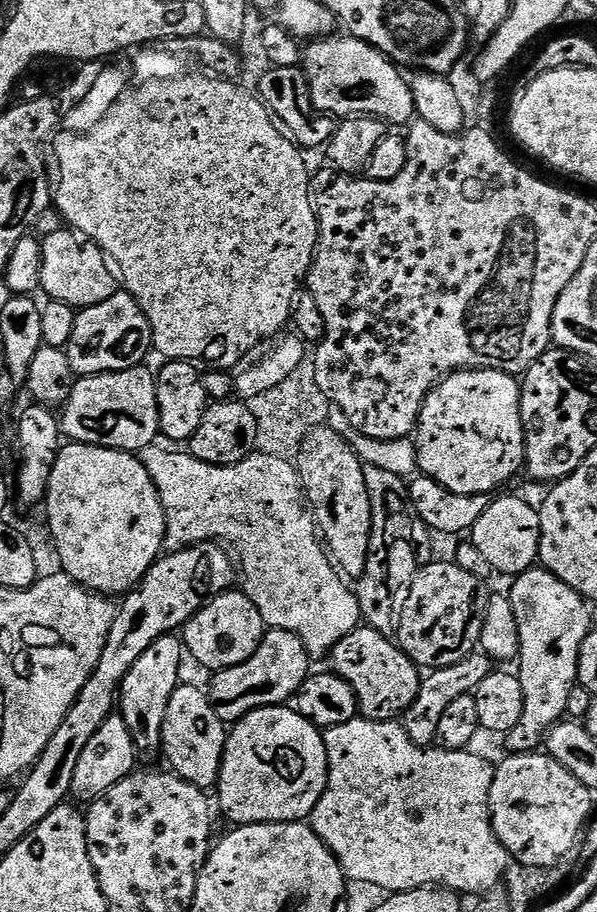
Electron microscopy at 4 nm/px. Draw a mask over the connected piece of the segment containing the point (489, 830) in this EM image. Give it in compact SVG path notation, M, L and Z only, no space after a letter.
M357 718L350 722L342 722L342 726L325 728L323 729L322 735L324 744L328 747L328 785L322 794L322 798L318 802L318 806L314 806L314 810L310 817L310 827L316 831L318 838L322 838L322 842L326 842L326 846L332 851L334 858L338 858L338 862L342 866L342 870L345 874L350 874L350 880L353 885L369 884L372 888L381 888L381 890L384 891L384 894L409 892L415 888L430 888L433 886L447 888L457 894L465 894L464 892L478 892L477 894L485 894L491 891L492 888L497 887L497 885L503 881L504 872L508 869L510 863L510 857L505 848L500 845L500 839L494 834L494 826L492 825L492 815L490 814L490 786L494 782L496 769L490 762L486 762L485 759L476 758L463 748L442 748L439 746L423 748L422 746L418 746L410 738L410 734L406 734L403 723L397 722L396 720L365 720L363 718Z

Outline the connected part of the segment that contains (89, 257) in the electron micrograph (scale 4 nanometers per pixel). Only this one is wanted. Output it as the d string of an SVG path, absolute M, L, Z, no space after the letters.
M67 226L43 237L42 282L48 300L57 300L77 310L106 302L118 290L118 276L102 249L86 234Z

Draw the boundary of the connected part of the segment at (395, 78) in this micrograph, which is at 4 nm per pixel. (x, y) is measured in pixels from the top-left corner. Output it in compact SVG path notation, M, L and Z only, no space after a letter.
M333 34L311 41L303 49L302 67L308 74L314 106L330 117L374 116L395 126L407 125L416 116L412 85L404 81L405 73L377 48L358 38Z

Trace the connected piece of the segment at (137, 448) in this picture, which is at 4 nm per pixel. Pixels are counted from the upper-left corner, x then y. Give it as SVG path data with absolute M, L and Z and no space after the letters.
M148 366L82 376L62 406L62 432L69 441L113 448L119 452L139 454L146 446L157 443L160 431L156 372Z

